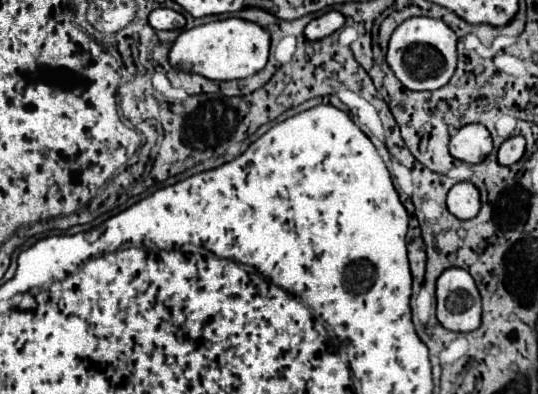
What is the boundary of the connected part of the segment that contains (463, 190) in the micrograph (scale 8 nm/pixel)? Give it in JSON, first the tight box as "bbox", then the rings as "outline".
{"bbox":[447,182,481,220],"outline":[[[457,182],[447,194],[447,208],[459,220],[475,218],[479,208],[481,208],[479,190],[475,188],[475,184],[471,184],[471,182]]]}

